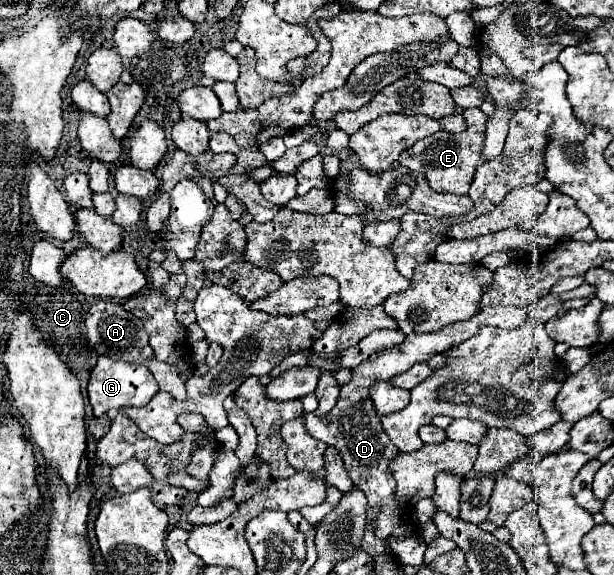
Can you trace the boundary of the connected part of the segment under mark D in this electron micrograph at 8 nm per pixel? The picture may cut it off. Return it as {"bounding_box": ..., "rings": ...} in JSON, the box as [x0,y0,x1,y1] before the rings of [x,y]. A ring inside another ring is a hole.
{"bounding_box":[304,306,526,538],"rings":[[[488,306],[482,308],[476,316],[472,316],[470,320],[462,320],[462,322],[454,322],[444,326],[444,330],[440,332],[432,332],[432,334],[408,334],[404,338],[404,342],[400,346],[392,346],[388,350],[382,350],[382,354],[374,360],[362,362],[360,366],[356,366],[352,370],[352,378],[350,382],[340,386],[340,398],[336,402],[336,406],[326,414],[326,416],[316,416],[316,414],[304,414],[304,424],[308,428],[308,432],[336,448],[346,464],[346,472],[350,476],[350,480],[354,482],[356,488],[360,488],[366,498],[368,498],[368,508],[378,506],[378,518],[374,524],[374,534],[376,538],[390,538],[390,536],[410,536],[412,532],[418,530],[418,524],[412,516],[404,516],[402,520],[402,512],[400,506],[394,500],[394,490],[396,490],[396,482],[392,478],[392,472],[388,468],[388,462],[398,454],[394,442],[388,438],[388,434],[384,432],[382,424],[380,424],[380,416],[376,414],[376,408],[372,406],[372,400],[368,396],[368,388],[378,382],[378,378],[394,378],[394,376],[406,372],[408,368],[412,368],[418,362],[426,362],[428,358],[432,358],[434,354],[444,354],[450,348],[458,346],[460,342],[472,338],[474,334],[478,334],[478,330],[486,324],[490,326],[500,326],[500,328],[518,328],[524,318],[526,318],[526,310],[522,306]]]}

